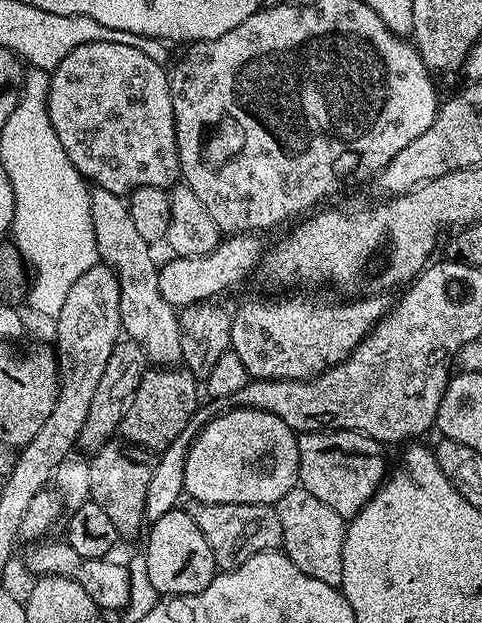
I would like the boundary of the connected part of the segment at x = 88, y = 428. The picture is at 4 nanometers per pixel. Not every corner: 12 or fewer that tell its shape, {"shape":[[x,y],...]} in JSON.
{"shape":[[118,340],[83,423],[92,455],[114,440],[149,368],[146,353]]}

